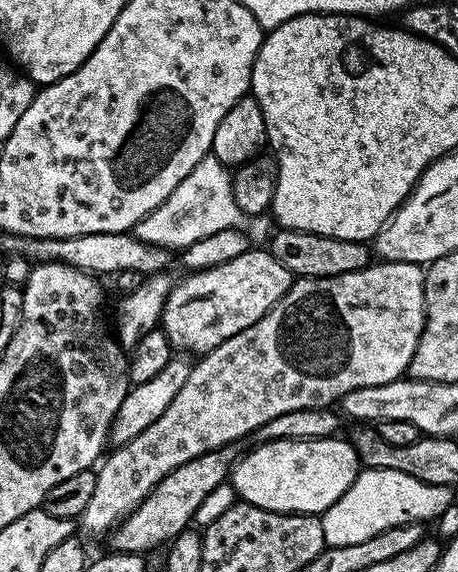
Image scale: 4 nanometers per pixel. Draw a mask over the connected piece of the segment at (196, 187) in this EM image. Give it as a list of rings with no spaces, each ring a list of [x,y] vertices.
[[[208,153],[205,157],[201,157],[201,161],[197,161],[197,165],[193,165],[185,181],[181,181],[181,185],[177,185],[177,189],[173,189],[173,193],[169,193],[169,197],[165,197],[165,201],[157,205],[157,209],[150,211],[143,221],[133,228],[133,233],[149,245],[182,249],[193,245],[193,241],[201,241],[201,237],[213,237],[213,233],[221,233],[225,229],[242,228],[244,226],[242,223],[245,223],[245,216],[241,213],[241,209],[237,209],[237,201],[233,201],[231,171],[226,163],[217,161],[215,155]]]

